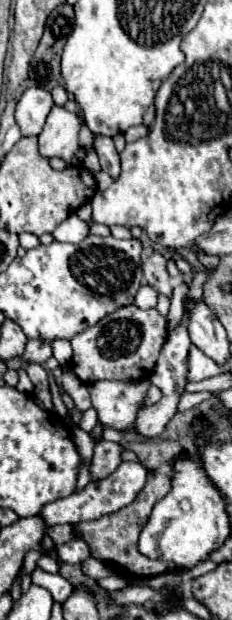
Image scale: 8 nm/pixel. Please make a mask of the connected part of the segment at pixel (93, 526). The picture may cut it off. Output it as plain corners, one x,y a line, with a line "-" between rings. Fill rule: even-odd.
163,464
158,469
150,471
144,490
136,496
136,500
132,504
128,504
126,508
122,508
122,510
118,510
114,514
108,514
104,518
100,518
100,520
78,522
76,524
76,528
82,532
82,538
88,542
94,558
98,558
102,562
108,562
108,564
114,564
116,568
122,570
122,574
132,574
132,576
140,576
140,578
142,576
156,576
156,574
162,574
168,568
172,568
172,564
166,564
166,562
160,562
160,560
150,560
150,558
142,556
138,552
138,548
136,548
138,534
144,528
156,500
160,500
170,490
171,478
171,466

